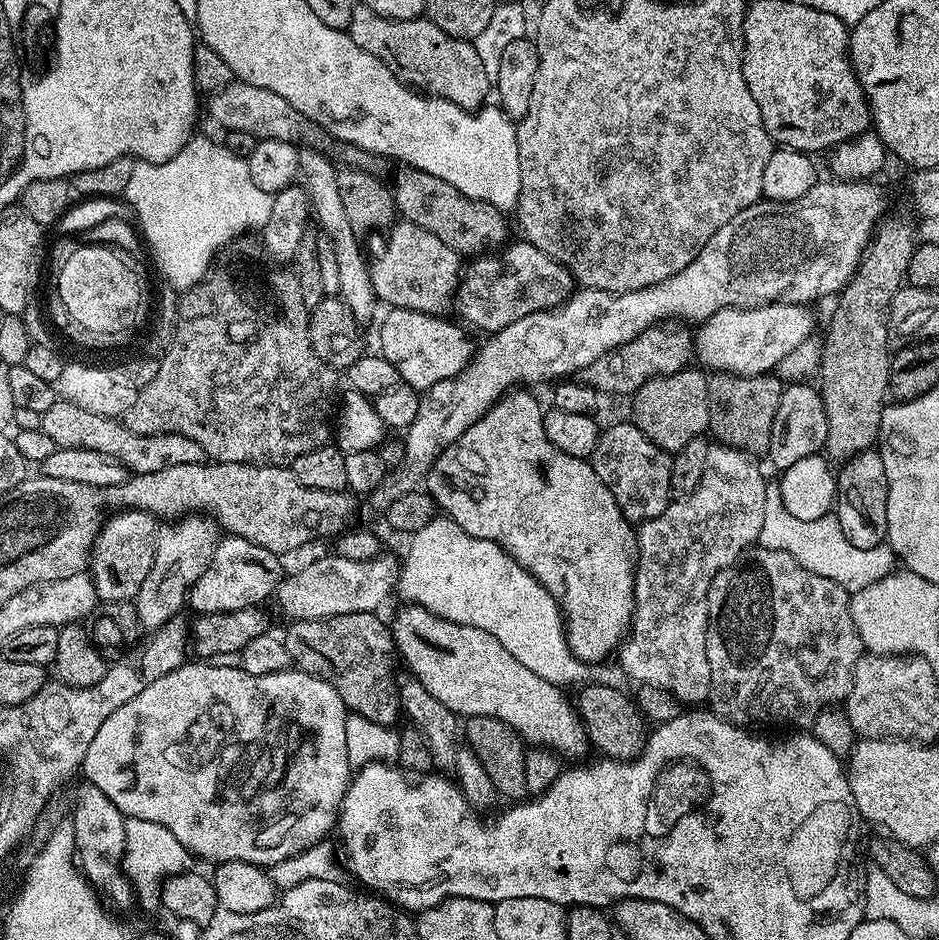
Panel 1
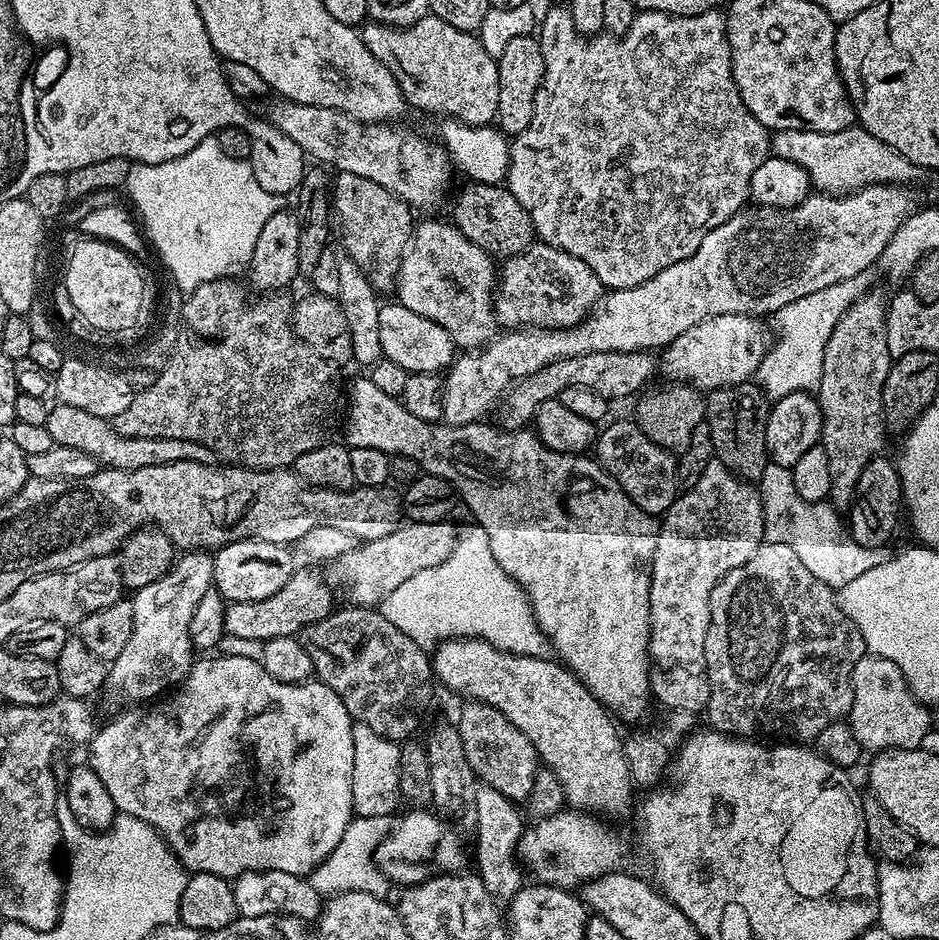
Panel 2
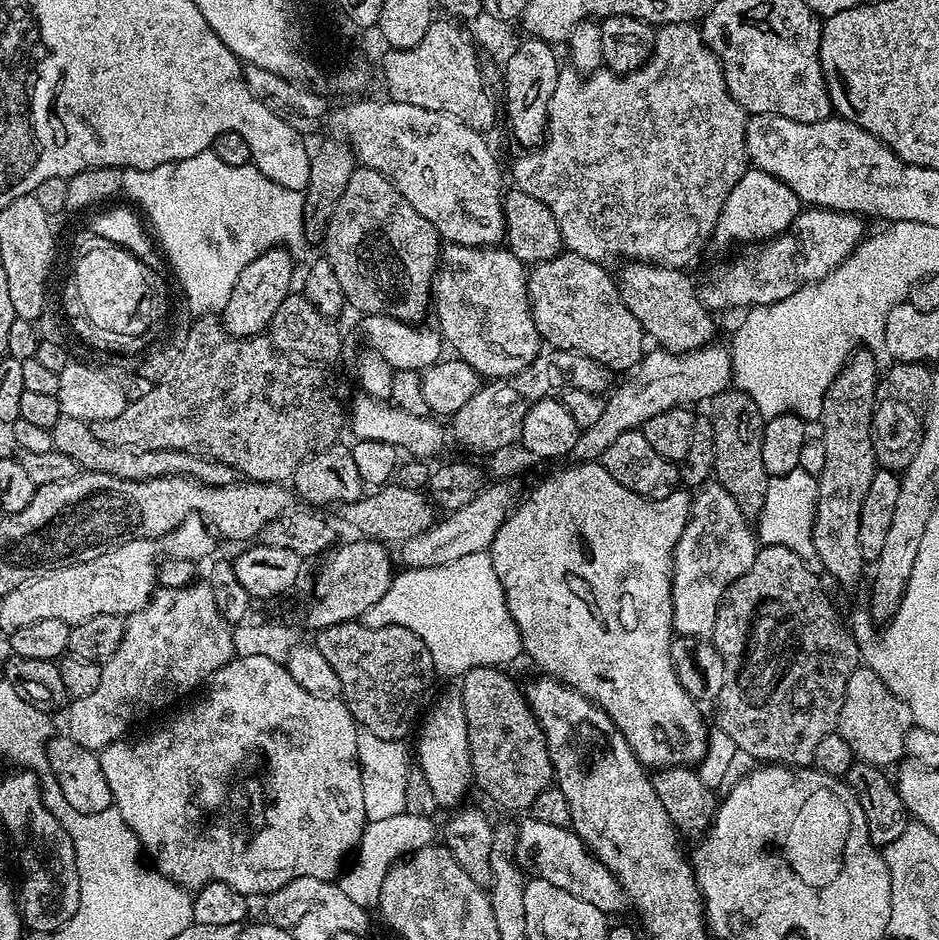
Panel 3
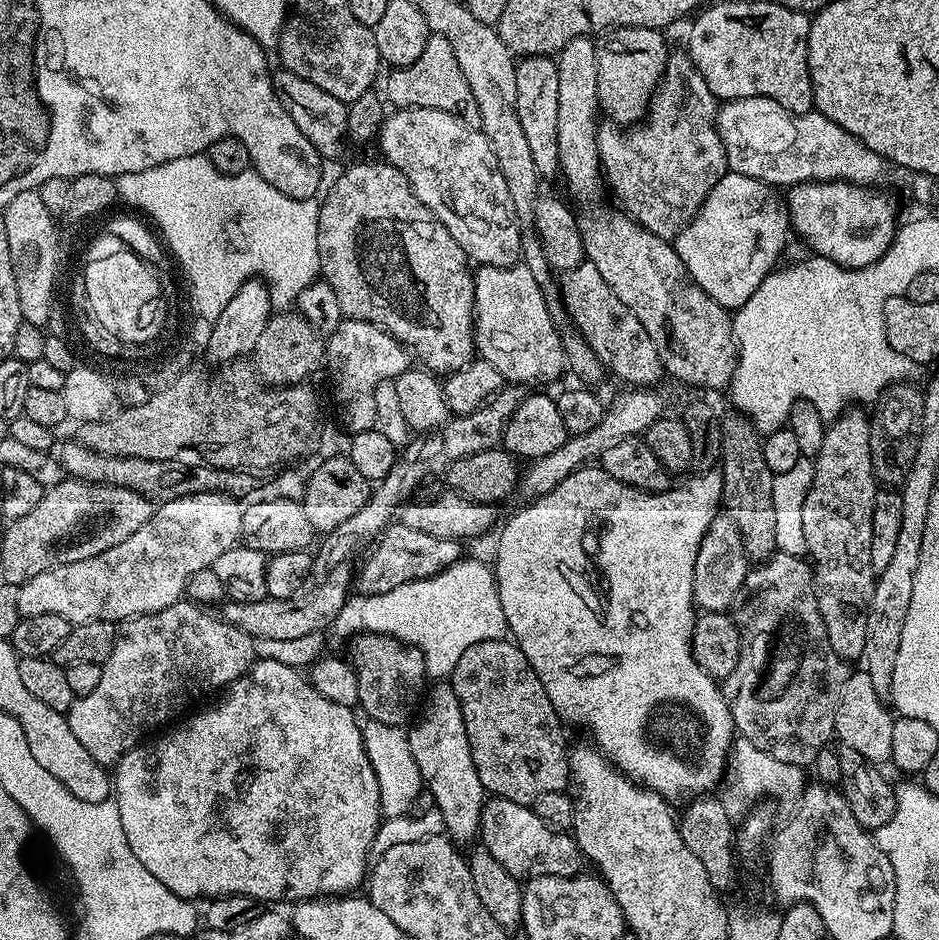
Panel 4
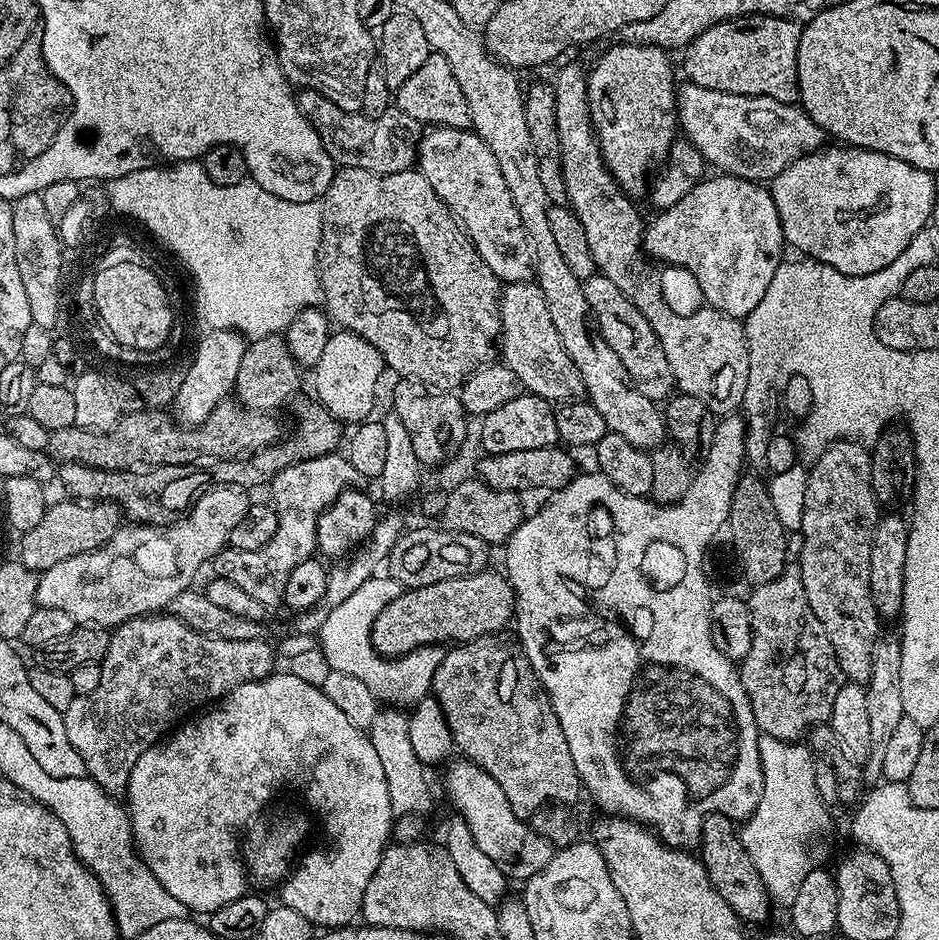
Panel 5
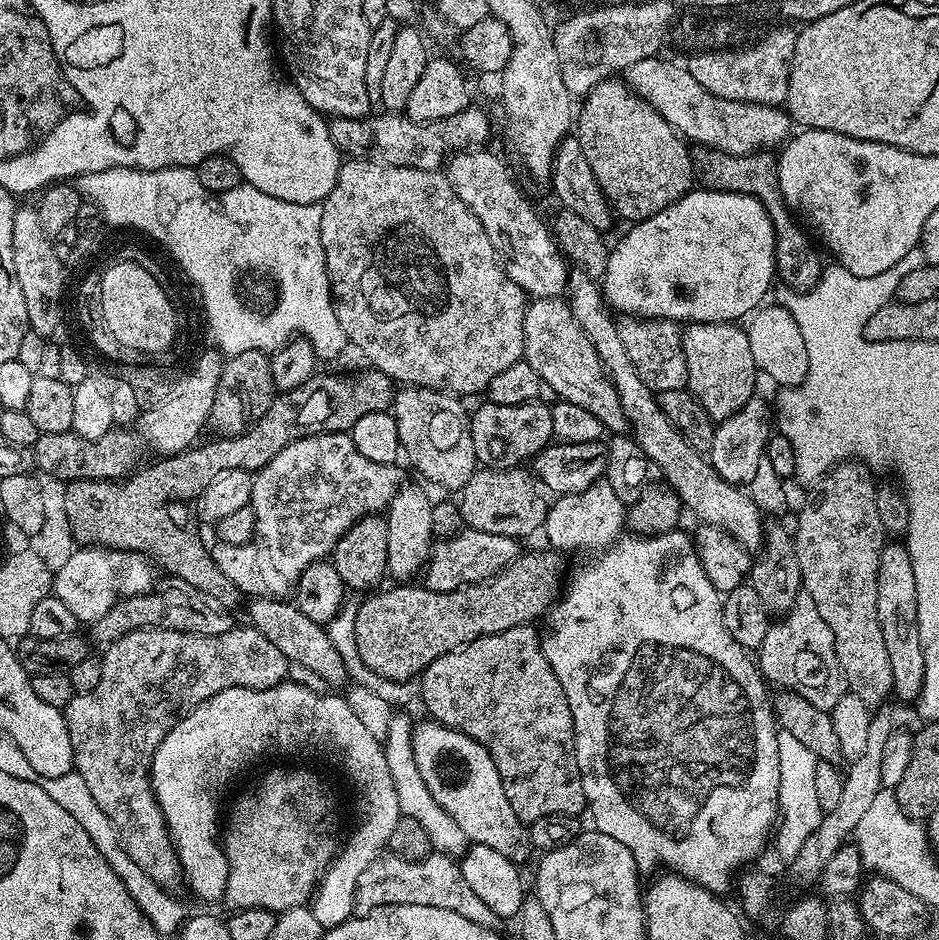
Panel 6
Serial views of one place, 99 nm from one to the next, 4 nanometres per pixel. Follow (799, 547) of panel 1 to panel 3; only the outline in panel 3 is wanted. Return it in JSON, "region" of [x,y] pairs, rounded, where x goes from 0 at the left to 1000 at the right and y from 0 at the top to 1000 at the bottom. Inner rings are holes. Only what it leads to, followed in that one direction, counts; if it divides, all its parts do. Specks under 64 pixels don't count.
{"region":[[[852,497],[841,500],[841,504],[819,510],[816,534],[807,550],[807,574],[810,580],[837,581],[837,585],[846,585],[846,589],[850,589],[850,594],[857,596],[862,602],[870,599],[865,567],[869,551],[870,514],[870,507]]]}

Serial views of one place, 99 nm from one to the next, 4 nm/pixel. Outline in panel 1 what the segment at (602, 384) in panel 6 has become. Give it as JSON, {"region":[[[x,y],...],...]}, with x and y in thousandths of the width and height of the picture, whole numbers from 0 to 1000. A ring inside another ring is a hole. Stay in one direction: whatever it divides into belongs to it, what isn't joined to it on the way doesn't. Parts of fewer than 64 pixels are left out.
{"region":[[[427,233],[425,236],[419,237],[416,241],[412,244],[409,260],[405,255],[400,255],[396,260],[396,268],[394,264],[394,280],[392,287],[394,289],[394,300],[398,300],[398,313],[401,320],[406,324],[412,326],[414,329],[419,328],[436,328],[442,332],[453,332],[456,336],[468,336],[476,333],[476,328],[480,329],[483,323],[483,316],[486,313],[486,303],[490,301],[492,297],[492,273],[489,268],[485,268],[479,262],[475,262],[475,257],[471,257],[471,253],[462,253],[462,249],[458,249],[458,245],[449,245],[449,240],[441,240],[437,235]]]}

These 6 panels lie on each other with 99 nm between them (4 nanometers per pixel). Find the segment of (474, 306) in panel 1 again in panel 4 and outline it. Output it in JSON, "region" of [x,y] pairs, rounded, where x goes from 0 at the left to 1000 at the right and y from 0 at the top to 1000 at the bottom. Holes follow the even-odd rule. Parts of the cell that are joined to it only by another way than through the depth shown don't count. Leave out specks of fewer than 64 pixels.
{"region":[[[623,279],[611,283],[595,295],[594,301],[604,339],[609,339],[608,348],[637,377],[639,386],[649,397],[666,404],[669,411],[679,413],[693,413],[702,410],[703,403],[708,403],[707,386],[701,381],[701,372],[696,372],[696,364],[692,364],[692,355],[688,355],[684,343],[662,326],[662,317],[645,304],[632,281]]]}

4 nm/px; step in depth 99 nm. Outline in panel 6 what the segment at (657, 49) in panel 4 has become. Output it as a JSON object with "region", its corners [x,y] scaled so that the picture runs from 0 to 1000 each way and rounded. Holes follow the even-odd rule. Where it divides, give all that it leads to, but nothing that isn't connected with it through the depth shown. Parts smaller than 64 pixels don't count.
{"region":[[[663,84],[643,85],[621,103],[619,111],[611,128],[611,148],[620,155],[637,198],[659,233],[676,236],[692,232],[722,215],[738,199],[739,166],[733,163],[734,154]]]}

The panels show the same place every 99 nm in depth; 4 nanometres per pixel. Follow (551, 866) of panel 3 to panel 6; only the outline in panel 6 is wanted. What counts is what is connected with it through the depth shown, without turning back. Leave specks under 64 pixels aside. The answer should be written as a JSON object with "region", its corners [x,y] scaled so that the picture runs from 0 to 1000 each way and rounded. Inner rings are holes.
{"region":[[[459,764],[453,767],[453,770],[444,769],[440,773],[439,793],[445,823],[449,823],[454,840],[462,845],[462,853],[466,853],[466,857],[471,857],[471,862],[475,862],[475,866],[496,883],[503,898],[522,900],[546,918],[557,920],[557,915],[568,910],[567,893],[558,873],[547,866],[547,857],[543,857],[539,840],[535,840],[530,815],[526,815],[526,806],[522,806],[518,794]]]}

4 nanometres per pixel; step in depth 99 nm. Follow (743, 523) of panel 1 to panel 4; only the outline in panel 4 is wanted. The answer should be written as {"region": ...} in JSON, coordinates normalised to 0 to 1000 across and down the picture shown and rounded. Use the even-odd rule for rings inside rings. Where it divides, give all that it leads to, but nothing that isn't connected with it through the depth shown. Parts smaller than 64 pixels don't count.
{"region":[[[763,548],[748,572],[743,594],[739,598],[739,640],[742,648],[752,651],[775,651],[778,643],[785,641],[784,633],[787,630],[789,633],[792,616],[798,607],[799,597],[790,581],[790,568],[786,568],[786,560],[782,560],[778,549]]]}

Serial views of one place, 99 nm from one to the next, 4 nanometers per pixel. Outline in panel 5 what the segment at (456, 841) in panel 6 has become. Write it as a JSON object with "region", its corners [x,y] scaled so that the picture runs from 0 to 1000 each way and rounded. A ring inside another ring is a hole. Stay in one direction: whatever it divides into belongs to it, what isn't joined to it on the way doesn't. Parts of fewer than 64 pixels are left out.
{"region":[[[409,751],[404,754],[398,768],[391,771],[390,778],[398,789],[398,799],[407,810],[407,819],[411,823],[411,840],[415,840],[415,857],[422,868],[439,865],[455,866],[460,860],[460,843],[456,839],[456,830],[452,827],[454,814],[447,810],[437,789],[436,759],[422,751]]]}

